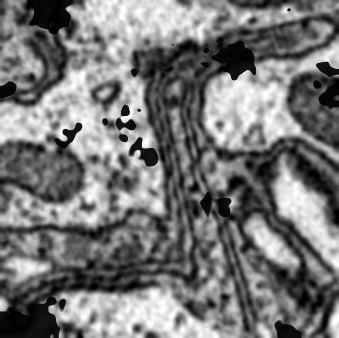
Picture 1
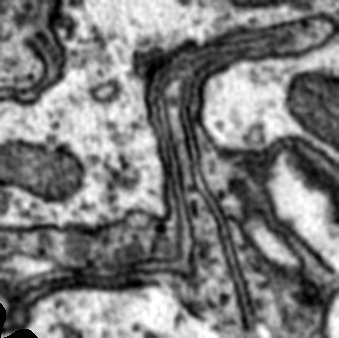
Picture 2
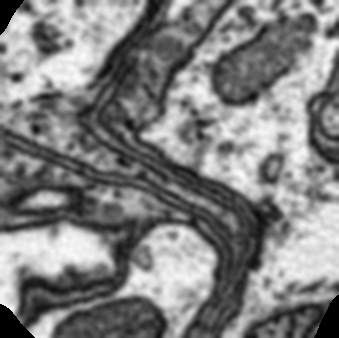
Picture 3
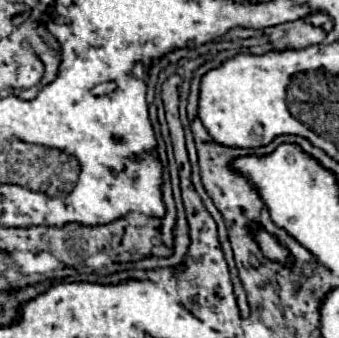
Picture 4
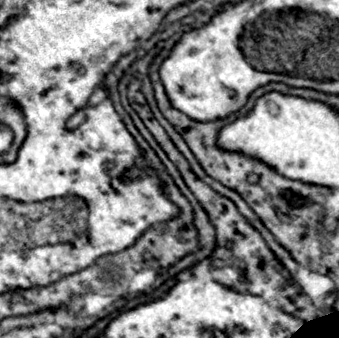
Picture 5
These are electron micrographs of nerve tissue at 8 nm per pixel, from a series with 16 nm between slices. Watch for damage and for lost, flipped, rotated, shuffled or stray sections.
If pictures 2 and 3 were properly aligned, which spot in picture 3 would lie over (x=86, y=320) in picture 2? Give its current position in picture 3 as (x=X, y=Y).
(x=104, y=9)

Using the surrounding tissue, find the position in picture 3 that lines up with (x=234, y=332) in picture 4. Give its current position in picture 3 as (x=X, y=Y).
(x=2, y=117)

